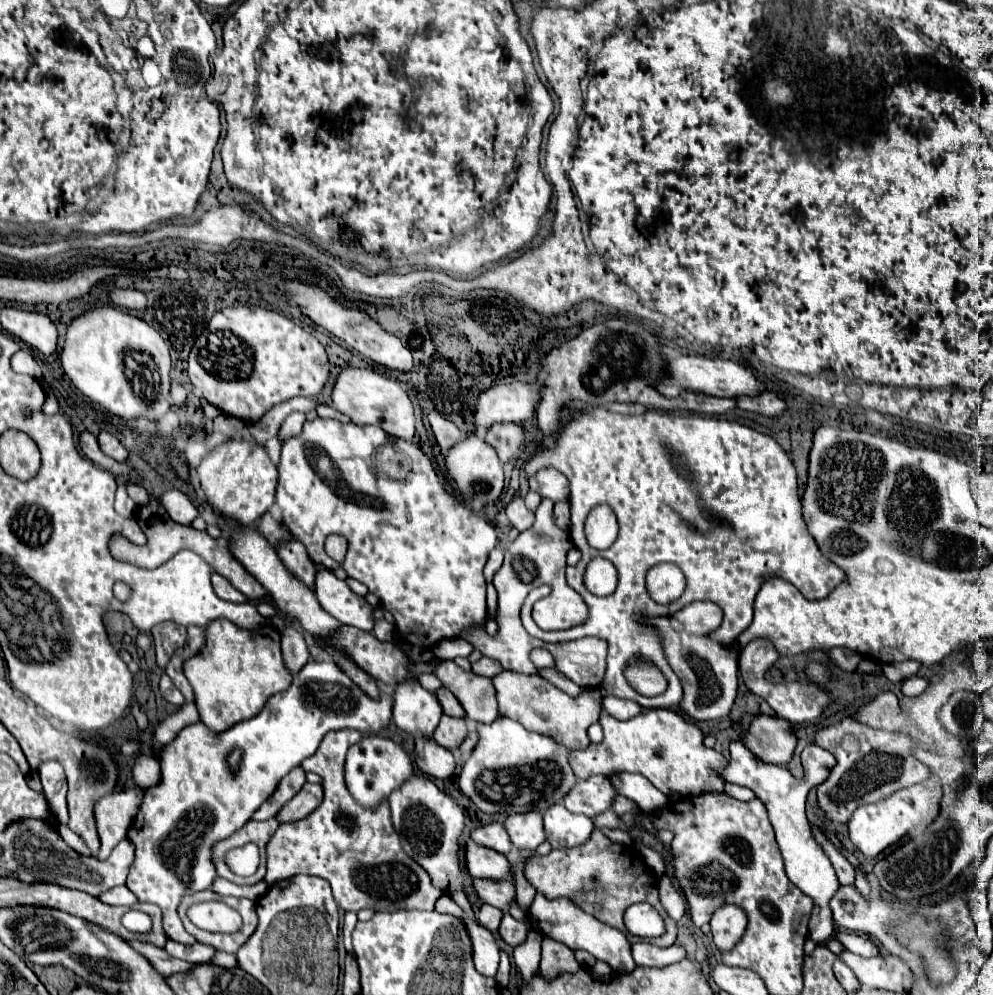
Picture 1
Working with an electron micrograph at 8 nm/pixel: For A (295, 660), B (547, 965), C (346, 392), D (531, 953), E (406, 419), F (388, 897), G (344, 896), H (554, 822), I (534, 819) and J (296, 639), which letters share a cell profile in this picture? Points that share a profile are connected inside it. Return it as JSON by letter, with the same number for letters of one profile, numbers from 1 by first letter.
{"A":1,"B":2,"C":3,"D":4,"E":3,"F":5,"G":5,"H":6,"I":7,"J":1}

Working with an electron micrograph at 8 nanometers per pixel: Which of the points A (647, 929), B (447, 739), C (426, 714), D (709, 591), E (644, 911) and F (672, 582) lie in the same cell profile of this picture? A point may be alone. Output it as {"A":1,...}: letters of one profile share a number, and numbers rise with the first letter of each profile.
{"A":1,"B":2,"C":3,"D":4,"E":1,"F":5}

